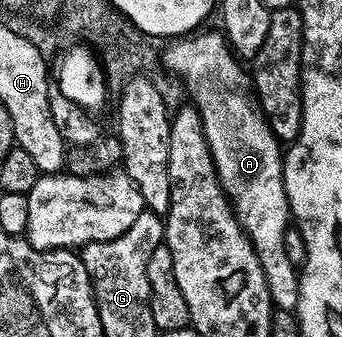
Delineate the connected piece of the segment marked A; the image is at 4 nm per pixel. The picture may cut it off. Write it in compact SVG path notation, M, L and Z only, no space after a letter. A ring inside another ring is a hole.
M219 30L203 31L189 34L187 37L173 38L169 42L172 44L166 49L163 48L162 67L164 71L169 71L169 76L179 80L191 106L200 114L200 124L204 130L206 145L210 149L210 157L214 161L216 176L225 195L228 196L228 202L231 203L232 211L240 222L240 228L246 233L250 245L254 245L254 253L258 253L258 265L262 265L262 277L266 277L266 289L272 298L273 308L278 311L295 312L300 296L300 272L286 253L284 234L290 226L290 212L284 184L282 144L264 120L264 113L255 98L249 94L249 72L240 68L241 60L229 47L228 40Z

